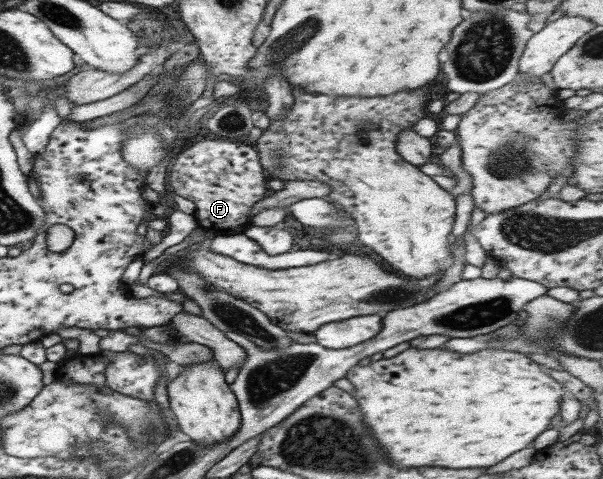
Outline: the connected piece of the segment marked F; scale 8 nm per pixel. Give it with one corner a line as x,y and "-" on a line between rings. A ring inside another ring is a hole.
201,139
177,154
171,164
168,184
177,196
195,205
192,216
202,230
215,234
243,232
249,223
247,214
254,202
269,193
267,175
262,170
258,154
249,145
232,139

